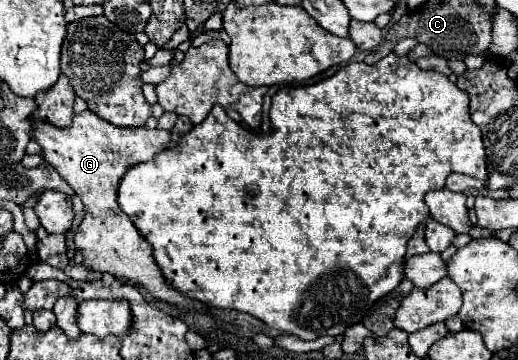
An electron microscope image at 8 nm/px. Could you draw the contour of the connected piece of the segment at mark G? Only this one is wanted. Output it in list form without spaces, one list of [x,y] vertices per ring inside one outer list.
[[[91,111],[75,115],[73,125],[67,129],[57,129],[53,125],[37,121],[33,133],[37,143],[43,147],[43,159],[59,171],[59,175],[73,187],[73,191],[85,205],[85,219],[75,235],[75,247],[85,255],[85,263],[95,271],[111,273],[117,279],[127,279],[129,283],[143,287],[159,301],[187,307],[197,313],[207,313],[205,305],[197,303],[189,295],[183,295],[163,279],[163,273],[157,269],[157,263],[153,259],[151,245],[143,239],[131,219],[123,215],[117,203],[117,187],[123,175],[133,165],[151,161],[161,151],[165,151],[167,143],[171,141],[171,133],[147,127],[121,129],[99,119]]]

